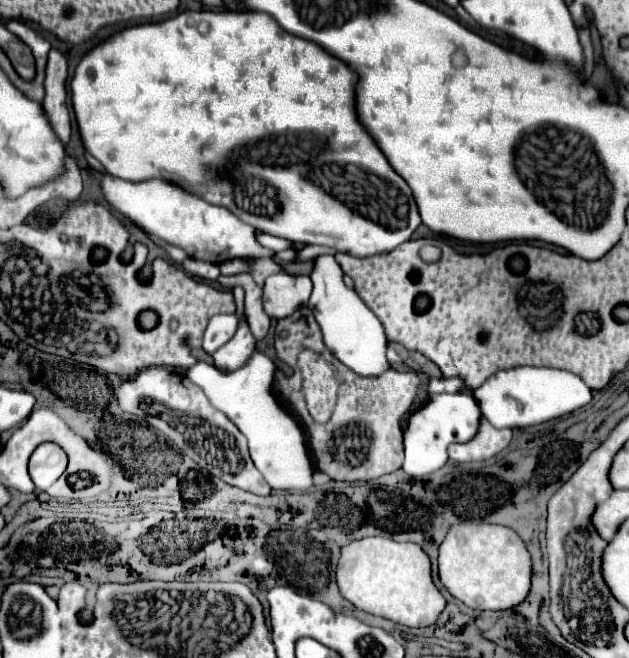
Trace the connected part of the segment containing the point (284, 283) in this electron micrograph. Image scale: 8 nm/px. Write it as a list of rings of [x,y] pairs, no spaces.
[[[278,273],[263,284],[263,310],[269,318],[287,318],[309,302],[312,289],[310,276]]]

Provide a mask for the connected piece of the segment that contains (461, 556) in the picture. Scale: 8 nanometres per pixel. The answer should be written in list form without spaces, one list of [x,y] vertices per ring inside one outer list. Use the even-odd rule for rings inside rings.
[[[485,522],[451,526],[439,546],[439,576],[447,590],[469,608],[509,610],[519,606],[531,590],[531,556],[521,536],[507,528]]]

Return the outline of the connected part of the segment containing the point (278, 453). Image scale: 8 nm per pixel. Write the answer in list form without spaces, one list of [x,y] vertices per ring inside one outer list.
[[[255,350],[255,354],[249,358],[249,362],[235,372],[219,372],[215,368],[209,370],[209,366],[205,366],[205,368],[207,368],[207,374],[203,376],[203,380],[199,380],[205,394],[209,396],[211,404],[217,410],[225,412],[229,416],[229,420],[233,420],[233,424],[237,424],[237,428],[245,434],[245,438],[249,442],[249,450],[251,450],[251,460],[255,462],[257,470],[263,474],[267,484],[273,490],[307,490],[307,488],[311,488],[313,486],[313,464],[309,458],[303,430],[301,430],[299,422],[287,410],[281,408],[281,404],[277,402],[277,398],[273,394],[275,364],[265,354]]]

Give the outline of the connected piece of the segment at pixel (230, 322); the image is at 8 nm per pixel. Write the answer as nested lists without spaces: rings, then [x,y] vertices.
[[[217,314],[209,320],[209,326],[203,336],[203,350],[207,354],[213,354],[217,348],[221,348],[235,332],[239,326],[239,316],[237,314]]]

